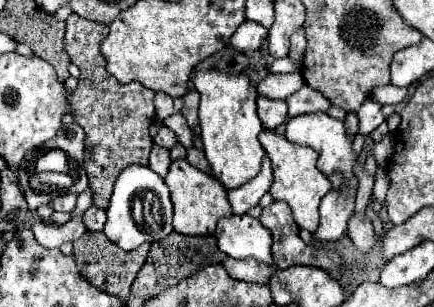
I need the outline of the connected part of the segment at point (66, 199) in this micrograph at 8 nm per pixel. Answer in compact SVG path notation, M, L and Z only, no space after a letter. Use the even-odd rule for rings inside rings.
M67 192L67 194L61 194L61 196L53 198L49 204L51 204L51 208L57 210L57 212L71 212L71 210L75 208L75 200L77 200L77 196Z

